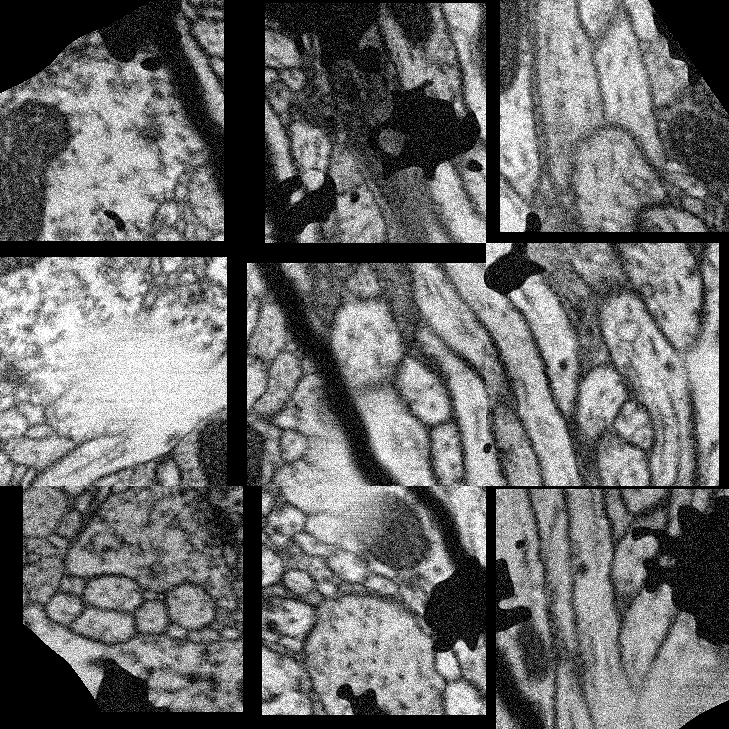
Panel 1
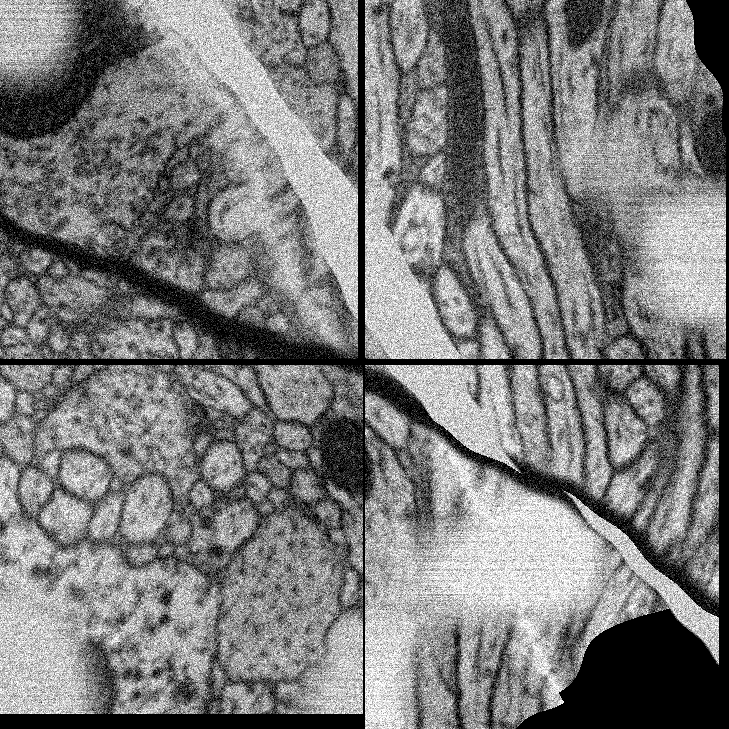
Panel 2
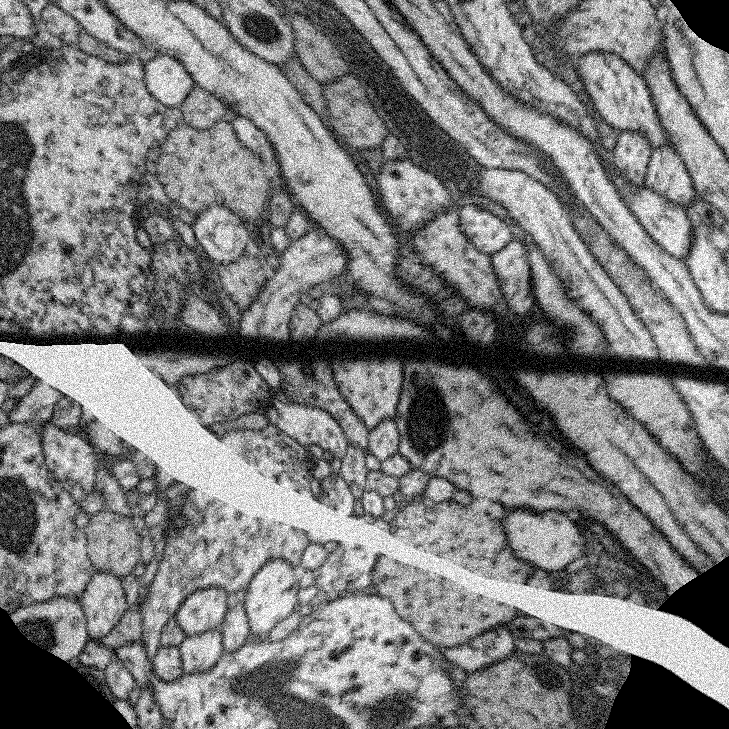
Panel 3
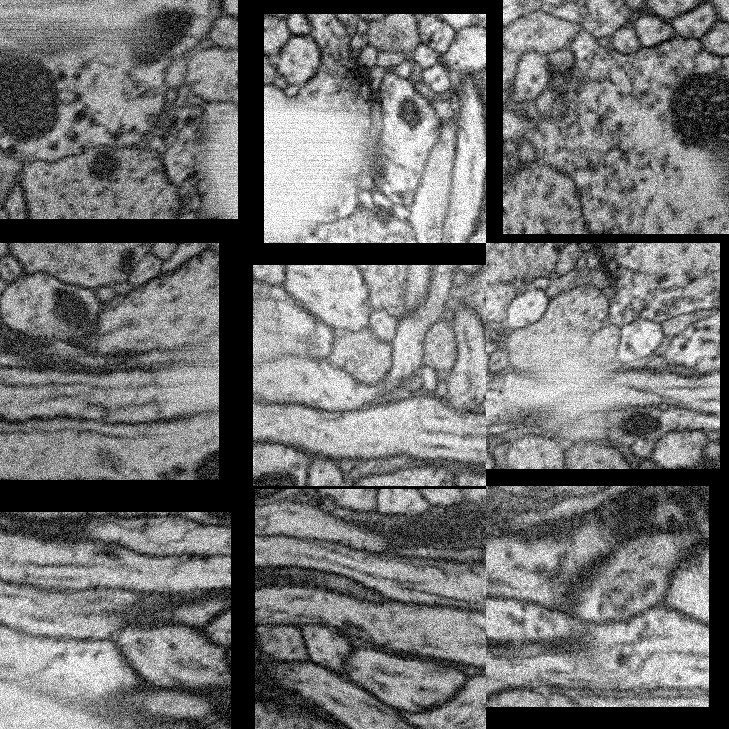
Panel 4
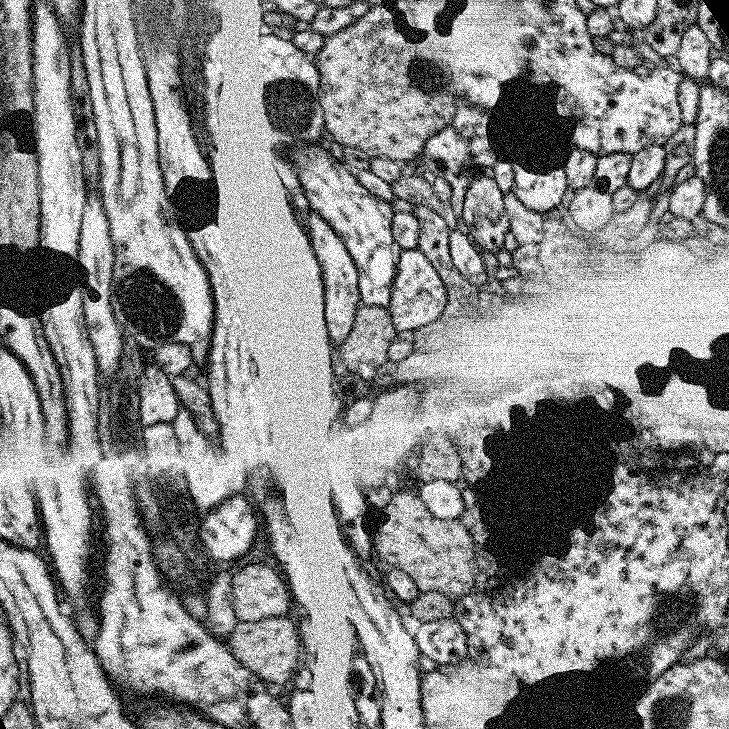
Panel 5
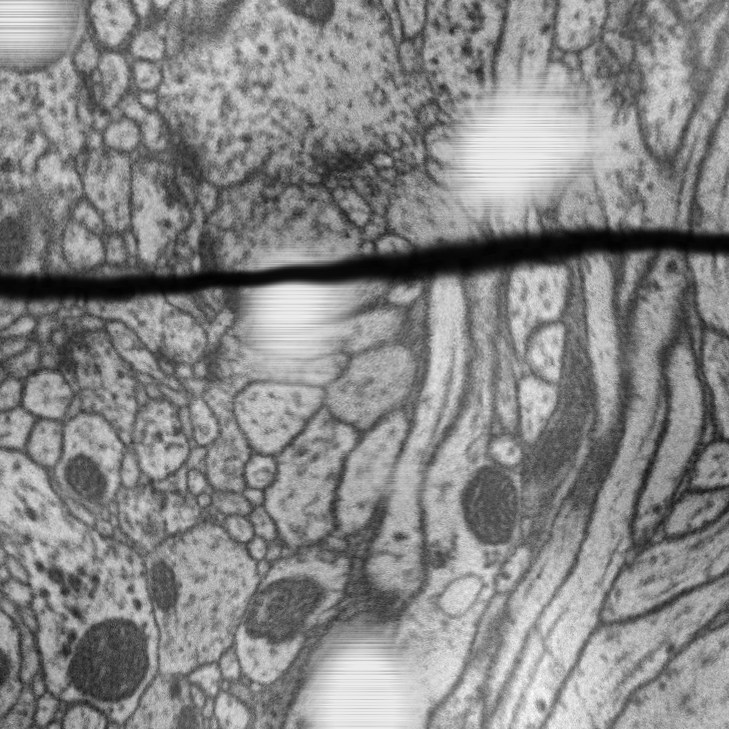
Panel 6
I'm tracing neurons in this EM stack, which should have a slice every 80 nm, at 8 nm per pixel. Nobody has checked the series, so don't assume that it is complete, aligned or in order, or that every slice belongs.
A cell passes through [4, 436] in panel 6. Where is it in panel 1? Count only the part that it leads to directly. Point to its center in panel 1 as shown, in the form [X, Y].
[99, 623]

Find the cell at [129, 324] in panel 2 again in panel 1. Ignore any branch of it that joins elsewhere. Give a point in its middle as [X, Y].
[136, 483]

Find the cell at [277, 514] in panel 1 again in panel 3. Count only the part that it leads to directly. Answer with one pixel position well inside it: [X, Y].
[353, 468]

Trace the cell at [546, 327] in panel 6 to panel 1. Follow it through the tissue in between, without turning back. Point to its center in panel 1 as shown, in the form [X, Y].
[420, 386]

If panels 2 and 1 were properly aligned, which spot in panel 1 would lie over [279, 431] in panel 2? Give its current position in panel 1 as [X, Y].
[309, 526]

